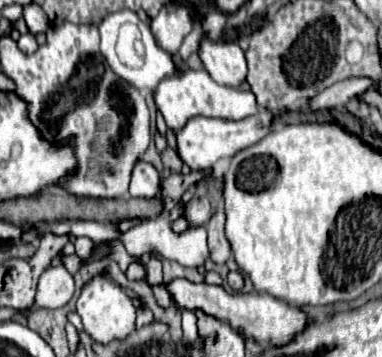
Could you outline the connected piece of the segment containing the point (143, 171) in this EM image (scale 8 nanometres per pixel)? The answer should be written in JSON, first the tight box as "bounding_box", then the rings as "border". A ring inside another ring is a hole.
{"bounding_box":[130,160,162,198],"border":[[[140,160],[132,172],[132,184],[130,194],[138,198],[160,198],[162,192],[162,178],[160,172],[152,166]]]}

